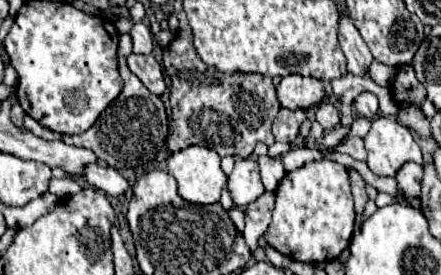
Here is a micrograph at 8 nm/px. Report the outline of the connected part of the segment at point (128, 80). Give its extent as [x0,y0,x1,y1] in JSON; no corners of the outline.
[24,35,168,169]

